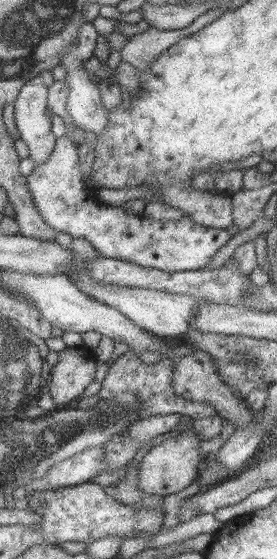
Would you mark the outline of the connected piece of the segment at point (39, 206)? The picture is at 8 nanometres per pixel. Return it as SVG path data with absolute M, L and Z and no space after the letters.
M70 138L56 139L48 160L27 176L29 193L38 213L54 230L66 232L73 238L86 238L100 256L166 272L200 270L207 268L214 254L232 238L224 228L202 226L188 214L178 220L157 221L100 204L94 190L82 181L78 153L78 146Z

